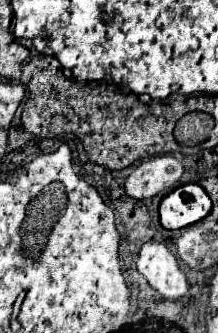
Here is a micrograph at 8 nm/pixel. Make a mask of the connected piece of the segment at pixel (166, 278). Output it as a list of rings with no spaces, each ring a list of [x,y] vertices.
[[[145,242],[141,246],[137,270],[167,300],[177,300],[189,290],[189,282],[181,272],[175,256],[161,242]]]

